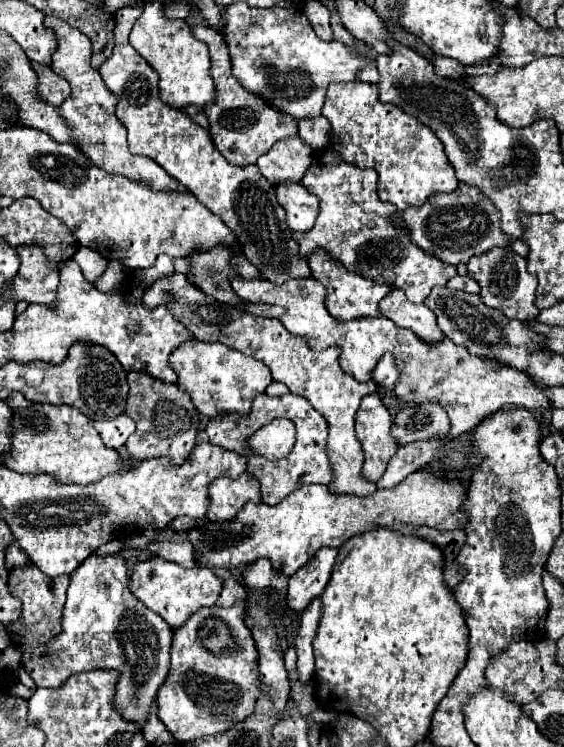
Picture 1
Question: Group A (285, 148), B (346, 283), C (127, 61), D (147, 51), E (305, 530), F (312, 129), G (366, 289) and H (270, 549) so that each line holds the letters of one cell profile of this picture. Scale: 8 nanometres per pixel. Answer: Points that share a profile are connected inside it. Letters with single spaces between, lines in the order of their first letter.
A
B G
C
D
E H
F

